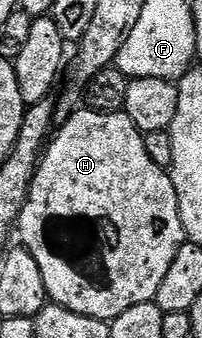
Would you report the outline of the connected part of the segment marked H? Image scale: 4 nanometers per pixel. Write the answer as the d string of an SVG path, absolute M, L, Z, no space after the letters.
M80 109L67 119L59 130L57 135L55 132L51 136L36 168L28 190L28 198L24 200L24 208L21 210L18 222L19 242L32 254L34 261L38 261L38 269L42 271L42 281L48 290L48 298L53 304L86 317L111 321L131 306L155 300L158 285L162 285L162 277L166 277L166 269L170 269L170 261L174 261L174 253L178 253L181 243L186 239L179 215L178 193L175 192L169 172L165 168L154 165L154 161L150 161L150 153L146 153L144 135L134 125L134 121L130 121L128 115Z

